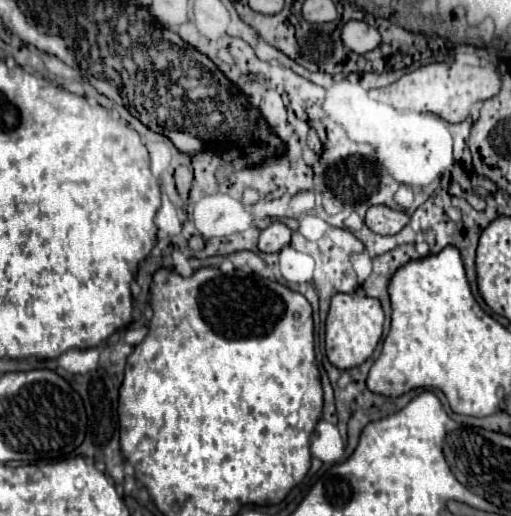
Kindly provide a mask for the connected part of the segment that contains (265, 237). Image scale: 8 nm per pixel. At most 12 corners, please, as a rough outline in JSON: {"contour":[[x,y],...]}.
{"contour":[[275,221],[261,231],[257,247],[277,253],[291,241],[291,231]]}

